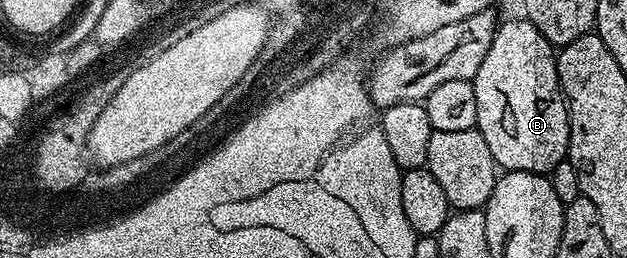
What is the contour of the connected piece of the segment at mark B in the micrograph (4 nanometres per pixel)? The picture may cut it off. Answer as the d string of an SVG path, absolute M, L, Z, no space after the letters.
M517 17L497 26L494 41L478 65L476 78L471 80L474 97L478 97L478 117L475 130L486 137L486 145L494 157L497 168L504 171L525 171L535 175L550 173L568 154L568 104L560 90L560 78L556 68L557 52L551 43L538 33L529 19Z

